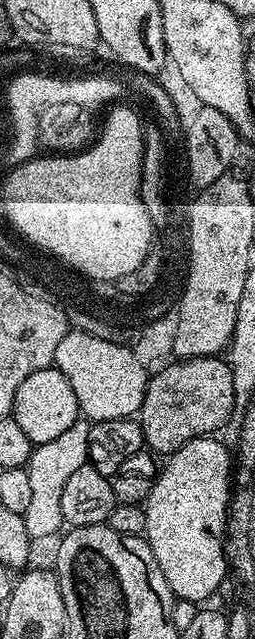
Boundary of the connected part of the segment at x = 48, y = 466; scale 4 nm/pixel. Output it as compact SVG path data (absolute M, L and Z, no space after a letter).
M75 424L56 440L40 445L30 453L26 467L31 481L31 503L25 509L23 518L28 534L33 541L38 542L55 533L56 536L63 529L64 520L60 501L64 494L64 485L73 472L76 472L76 468L87 465L89 461L87 456L88 430L87 425Z

